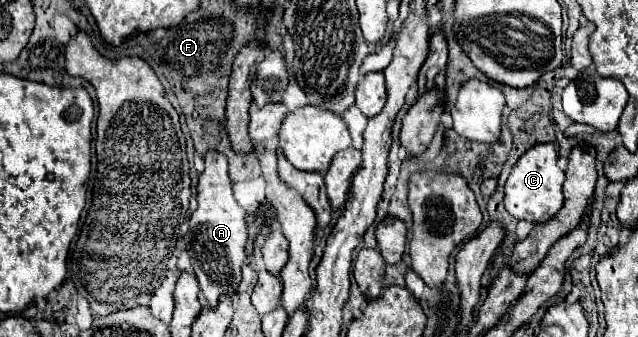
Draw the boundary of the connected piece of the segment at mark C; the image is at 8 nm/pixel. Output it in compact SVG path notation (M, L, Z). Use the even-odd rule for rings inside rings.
M541 143L531 147L515 163L507 183L505 183L505 209L515 219L525 219L531 223L549 221L563 205L563 171L557 167L557 149L553 143Z

